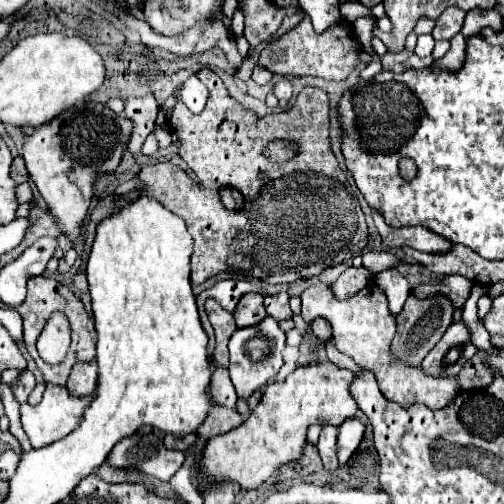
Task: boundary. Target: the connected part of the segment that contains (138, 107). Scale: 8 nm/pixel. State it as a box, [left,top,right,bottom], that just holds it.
[125,94,159,130]

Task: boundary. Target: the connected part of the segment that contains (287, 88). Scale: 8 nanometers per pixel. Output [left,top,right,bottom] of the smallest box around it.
[275,78,293,100]

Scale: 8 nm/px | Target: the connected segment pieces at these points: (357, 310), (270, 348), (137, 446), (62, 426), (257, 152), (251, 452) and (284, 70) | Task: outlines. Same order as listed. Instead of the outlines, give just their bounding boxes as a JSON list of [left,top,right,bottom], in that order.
[[301,282,453,408],[229,316,285,398],[107,434,185,480],[21,384,93,448],[75,68,367,292],[199,360,359,490],[259,16,359,80]]

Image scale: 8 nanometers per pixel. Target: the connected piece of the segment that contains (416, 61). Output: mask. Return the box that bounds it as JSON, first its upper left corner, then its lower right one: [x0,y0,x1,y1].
[403,54,433,70]

